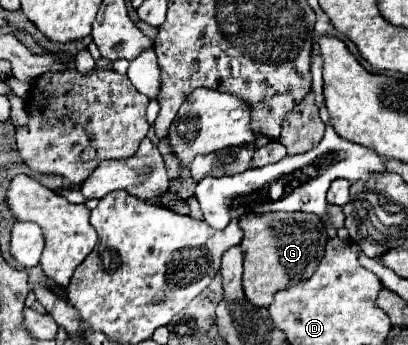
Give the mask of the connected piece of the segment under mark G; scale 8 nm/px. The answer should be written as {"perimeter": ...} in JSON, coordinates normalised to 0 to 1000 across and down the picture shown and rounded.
{"perimeter":[[[613,614],[588,632],[588,661],[598,672],[588,701],[598,730],[598,846],[623,887],[657,887],[681,841],[755,812],[775,788],[804,701],[794,643],[750,614]]]}

